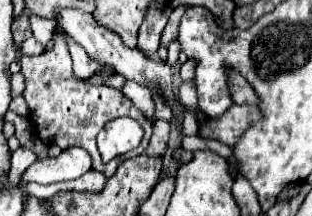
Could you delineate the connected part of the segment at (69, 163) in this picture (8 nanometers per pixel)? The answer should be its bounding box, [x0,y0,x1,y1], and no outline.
[19,147,91,185]

